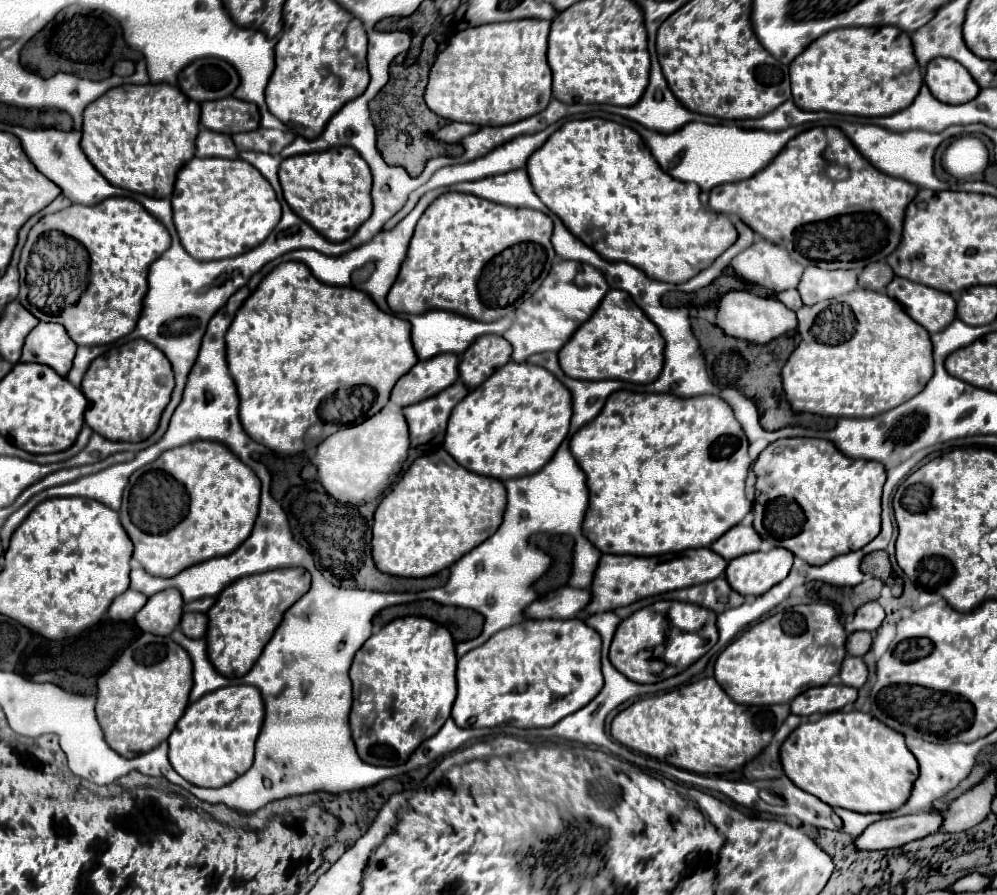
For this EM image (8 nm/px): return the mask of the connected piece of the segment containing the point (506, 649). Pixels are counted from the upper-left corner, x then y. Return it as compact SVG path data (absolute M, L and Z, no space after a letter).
M568 619L568 621L522 621L518 625L512 625L508 629L502 629L500 633L492 635L484 645L468 651L464 657L458 659L458 671L456 671L456 681L458 681L458 697L454 701L452 707L452 719L456 721L456 725L460 727L502 727L502 725L512 725L512 727L520 727L520 729L532 729L532 727L552 727L554 723L558 723L560 719L564 719L566 715L582 709L584 705L588 705L602 689L604 679L602 679L602 669L600 669L600 635L584 625L582 619Z

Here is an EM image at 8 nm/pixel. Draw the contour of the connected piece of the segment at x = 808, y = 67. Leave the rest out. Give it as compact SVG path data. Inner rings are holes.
M848 27L818 37L790 63L791 94L804 111L884 117L908 107L922 87L912 39L896 27Z

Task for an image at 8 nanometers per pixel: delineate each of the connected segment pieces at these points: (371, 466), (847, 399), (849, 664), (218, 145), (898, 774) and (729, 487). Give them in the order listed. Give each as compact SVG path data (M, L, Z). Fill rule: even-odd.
M386 407L364 423L348 427L322 441L312 463L318 467L318 481L328 495L340 503L362 505L380 497L388 489L390 475L394 467L406 459L408 445L408 425L404 415Z
M854 289L852 293L820 301L798 311L800 345L782 367L784 393L798 413L816 413L824 417L872 417L894 409L918 395L934 373L930 333L924 333L896 301L886 293Z
M846 651L846 659L842 661L842 667L840 667L840 681L844 685L850 685L850 687L862 687L866 677L868 677L868 671L866 671L866 665L864 665L862 657L856 657L856 655L848 655Z
M200 129L196 137L196 157L226 157L236 159L238 151L232 143L232 137L226 133L216 133L210 129Z
M834 711L822 715L816 723L798 725L780 747L780 763L786 777L800 789L812 793L820 801L858 813L888 813L898 809L910 797L912 783L918 777L918 763L904 743L904 735L880 723L870 713Z
M616 391L608 397L602 413L576 431L570 439L570 451L578 461L582 471L588 479L590 489L590 507L584 519L584 533L586 537L600 549L600 553L616 553L616 555L662 555L662 553L678 553L692 547L710 547L712 541L720 539L728 529L738 525L746 513L752 511L752 501L746 497L746 475L750 469L748 457L748 437L740 429L740 423L734 417L732 407L718 395L698 395L690 399L682 399L676 395L666 393L630 393L630 391Z

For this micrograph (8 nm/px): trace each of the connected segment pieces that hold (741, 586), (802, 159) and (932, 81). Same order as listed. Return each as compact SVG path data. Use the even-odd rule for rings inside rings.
M776 547L776 549L770 549L768 553L756 551L756 553L748 553L748 555L732 559L726 567L726 579L728 579L730 587L744 597L746 595L762 595L768 589L772 589L772 585L778 585L790 573L792 563L794 563L794 557L786 549Z
M812 127L788 141L782 153L762 169L762 173L756 173L746 181L712 189L710 207L718 213L738 215L764 239L782 245L802 267L860 271L872 261L886 261L900 245L904 211L916 193L918 187L914 183L890 177L866 161L838 127Z
M936 57L928 63L924 81L932 95L948 105L968 103L980 93L972 75L958 61L946 57Z

